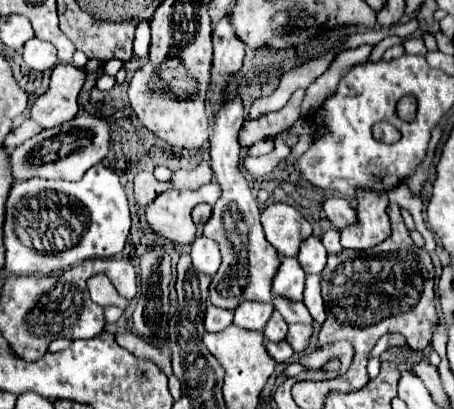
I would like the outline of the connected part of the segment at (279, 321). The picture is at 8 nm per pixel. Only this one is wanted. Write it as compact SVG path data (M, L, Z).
M274 310L272 316L270 316L270 320L268 320L268 324L266 324L266 328L264 328L264 336L268 340L276 342L276 340L282 340L286 336L286 330L288 330L288 326L286 326L284 318Z

